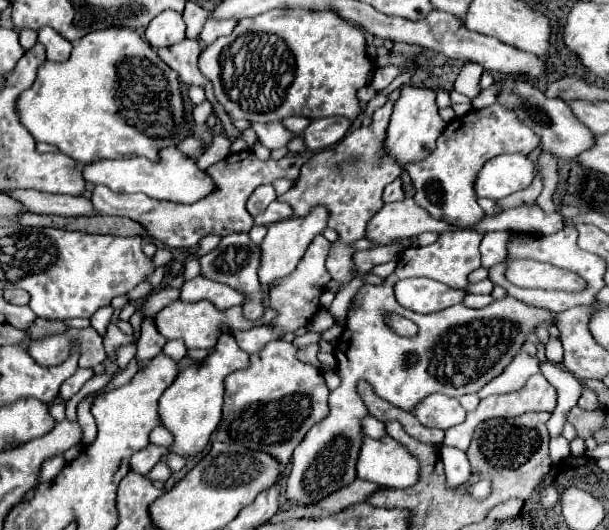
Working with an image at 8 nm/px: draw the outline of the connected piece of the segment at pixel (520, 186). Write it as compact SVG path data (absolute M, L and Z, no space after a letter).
M497 155L483 165L475 181L477 197L503 199L523 191L535 179L535 165L527 155Z

